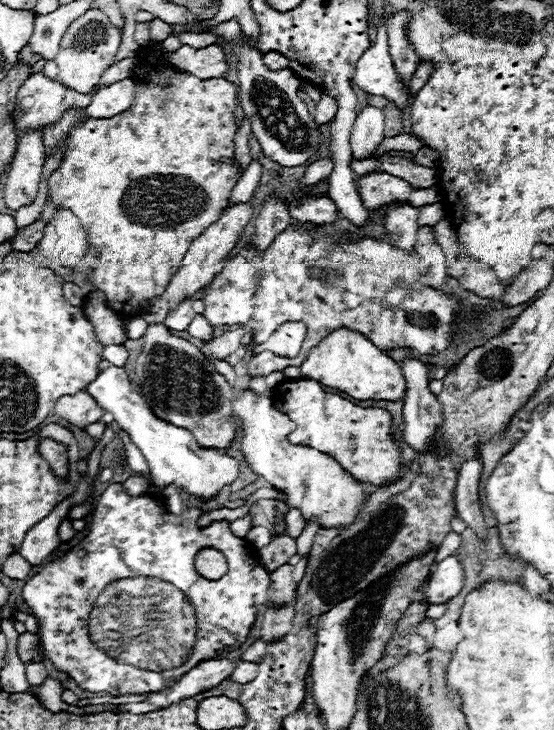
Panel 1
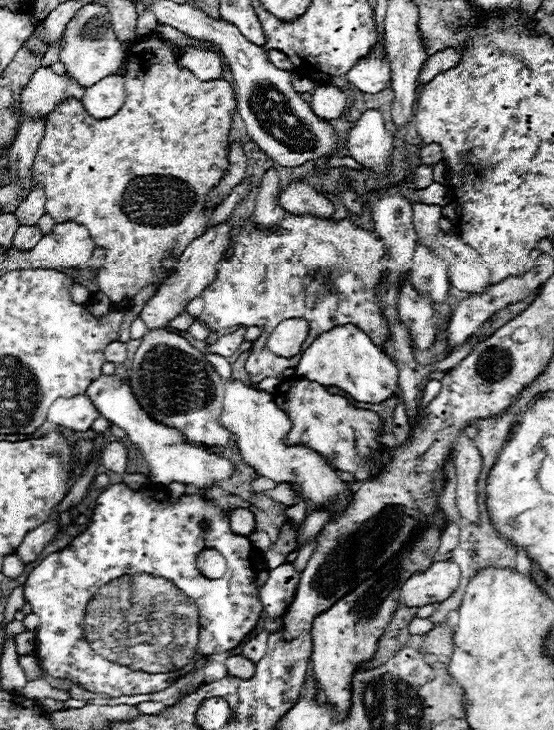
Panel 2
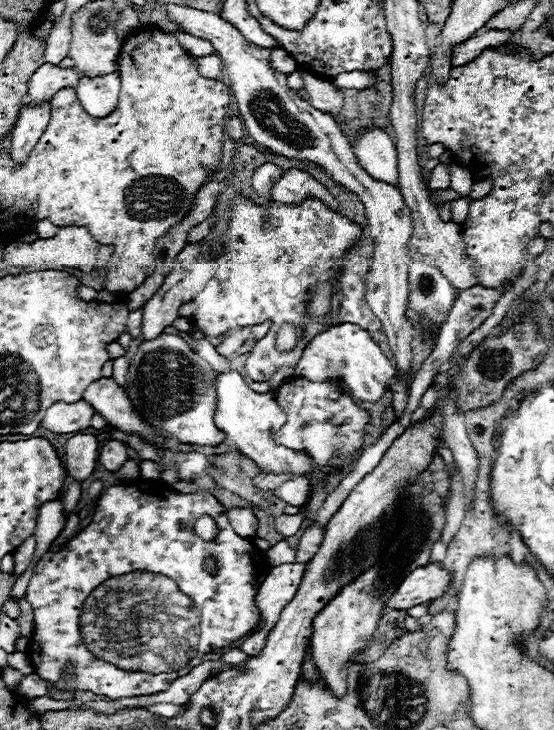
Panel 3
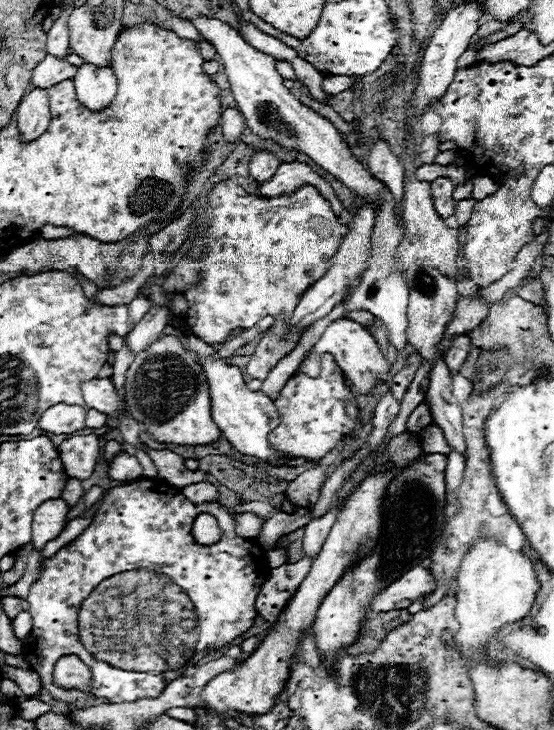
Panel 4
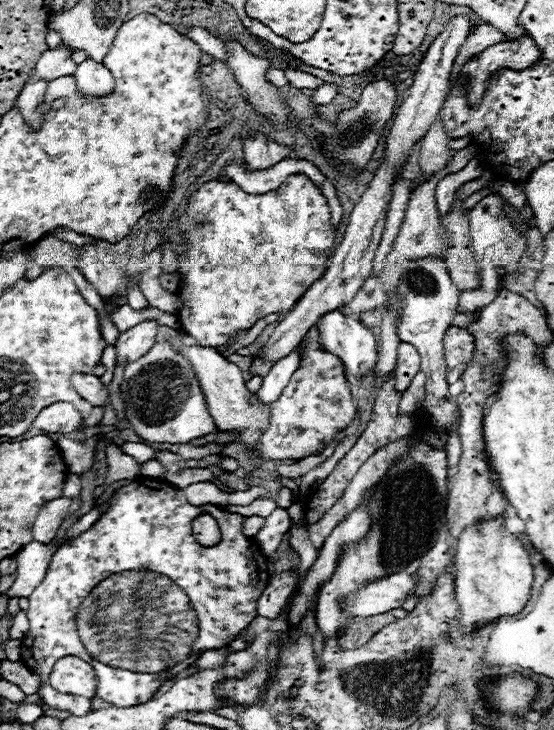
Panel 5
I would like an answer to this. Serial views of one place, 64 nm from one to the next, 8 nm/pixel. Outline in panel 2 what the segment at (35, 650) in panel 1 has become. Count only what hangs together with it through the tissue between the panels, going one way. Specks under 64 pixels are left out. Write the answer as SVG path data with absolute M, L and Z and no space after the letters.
M22 632L16 636L16 644L18 644L18 654L20 656L32 656L34 654L34 632Z

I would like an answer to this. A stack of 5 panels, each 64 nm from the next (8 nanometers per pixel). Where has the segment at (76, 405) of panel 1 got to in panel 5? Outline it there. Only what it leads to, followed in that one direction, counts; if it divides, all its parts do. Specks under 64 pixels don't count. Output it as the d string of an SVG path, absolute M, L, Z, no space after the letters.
M56 402L40 412L40 416L32 422L34 428L46 434L68 434L82 424L80 412L68 402Z

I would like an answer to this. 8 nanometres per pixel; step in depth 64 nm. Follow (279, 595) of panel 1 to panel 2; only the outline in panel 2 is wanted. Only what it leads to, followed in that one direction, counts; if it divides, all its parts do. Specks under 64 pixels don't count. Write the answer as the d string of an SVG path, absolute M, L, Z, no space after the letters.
M278 566L268 572L264 588L260 588L260 602L268 616L280 616L294 600L300 576L296 566Z

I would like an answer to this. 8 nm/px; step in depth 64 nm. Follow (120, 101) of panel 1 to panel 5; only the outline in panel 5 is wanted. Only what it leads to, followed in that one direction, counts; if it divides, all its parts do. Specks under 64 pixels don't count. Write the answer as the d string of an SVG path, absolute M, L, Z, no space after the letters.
M84 60L78 64L74 72L74 80L78 90L84 96L110 96L114 90L114 76L104 64L96 64L94 60Z

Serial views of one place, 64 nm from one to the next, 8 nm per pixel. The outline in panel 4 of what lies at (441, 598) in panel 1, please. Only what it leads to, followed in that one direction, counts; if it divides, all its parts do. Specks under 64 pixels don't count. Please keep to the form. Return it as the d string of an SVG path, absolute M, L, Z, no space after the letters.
M416 566L410 572L406 572L400 580L392 582L386 590L382 590L374 598L370 612L378 614L378 612L388 612L388 610L404 610L414 600L422 598L424 594L430 594L434 588L436 588L436 582L430 570Z

